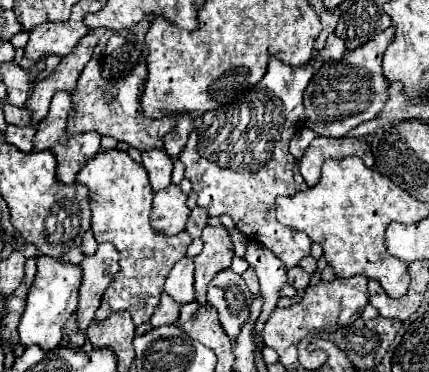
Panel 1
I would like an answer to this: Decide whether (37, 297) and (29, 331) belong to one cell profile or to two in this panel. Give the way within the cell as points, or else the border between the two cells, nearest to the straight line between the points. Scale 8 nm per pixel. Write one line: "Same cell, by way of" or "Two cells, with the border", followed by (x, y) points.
Same cell, by way of (32, 314)

